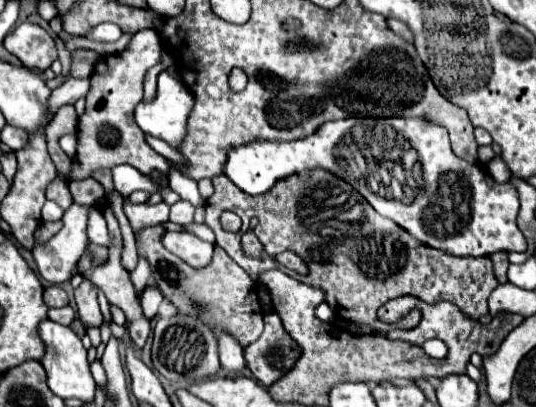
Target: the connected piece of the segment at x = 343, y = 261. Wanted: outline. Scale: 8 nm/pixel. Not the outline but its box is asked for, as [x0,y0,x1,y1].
[206,171,498,333]

